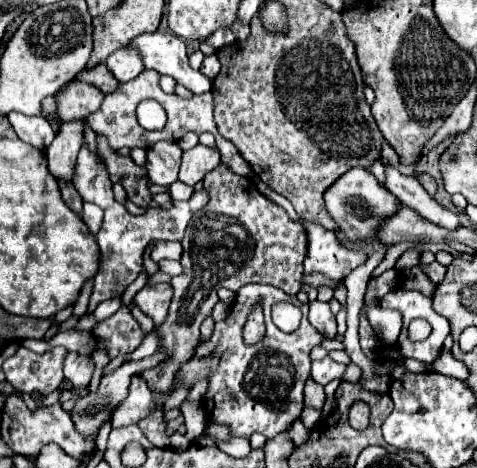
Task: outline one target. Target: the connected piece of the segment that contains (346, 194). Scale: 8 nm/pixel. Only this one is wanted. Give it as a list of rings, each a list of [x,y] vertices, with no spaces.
[[[351,168],[351,172],[343,174],[327,192],[325,192],[325,206],[327,212],[333,216],[333,220],[341,226],[341,232],[349,238],[371,238],[375,242],[375,232],[379,224],[387,218],[393,216],[393,212],[399,210],[397,198],[379,186],[377,178],[363,170],[363,168]]]

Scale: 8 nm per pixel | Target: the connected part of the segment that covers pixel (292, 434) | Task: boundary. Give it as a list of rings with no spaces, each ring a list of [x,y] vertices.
[[[300,420],[293,423],[291,428],[288,430],[288,436],[295,446],[301,446],[304,444],[311,433],[310,429],[305,428]]]

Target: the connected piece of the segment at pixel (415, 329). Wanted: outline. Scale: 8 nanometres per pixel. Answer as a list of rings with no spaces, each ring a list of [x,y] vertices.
[[[414,319],[408,327],[409,338],[412,341],[422,341],[429,336],[430,332],[430,324],[423,319]]]

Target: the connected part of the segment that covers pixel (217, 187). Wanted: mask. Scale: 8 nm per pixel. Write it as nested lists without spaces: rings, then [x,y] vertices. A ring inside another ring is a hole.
[[[223,164],[205,176],[205,190],[209,192],[211,200],[203,210],[195,212],[195,216],[191,218],[191,224],[187,226],[187,238],[183,238],[183,242],[181,242],[183,244],[181,264],[185,270],[181,276],[175,276],[171,280],[175,294],[173,294],[171,306],[169,306],[169,316],[167,316],[165,324],[161,328],[157,328],[157,332],[163,336],[159,350],[167,352],[169,360],[167,360],[167,364],[161,364],[159,368],[143,372],[147,386],[151,384],[151,388],[157,394],[159,392],[161,394],[171,392],[175,374],[181,370],[181,366],[185,362],[191,360],[191,356],[199,344],[199,326],[211,314],[213,306],[217,304],[217,300],[219,300],[217,290],[219,288],[227,288],[227,290],[237,292],[245,284],[257,282],[257,284],[277,286],[291,296],[295,296],[301,290],[303,260],[307,256],[307,230],[305,230],[305,226],[297,220],[291,220],[281,206],[263,198],[257,192],[257,188],[253,188],[249,178],[235,176],[233,172],[227,172],[227,168],[223,168]]]

